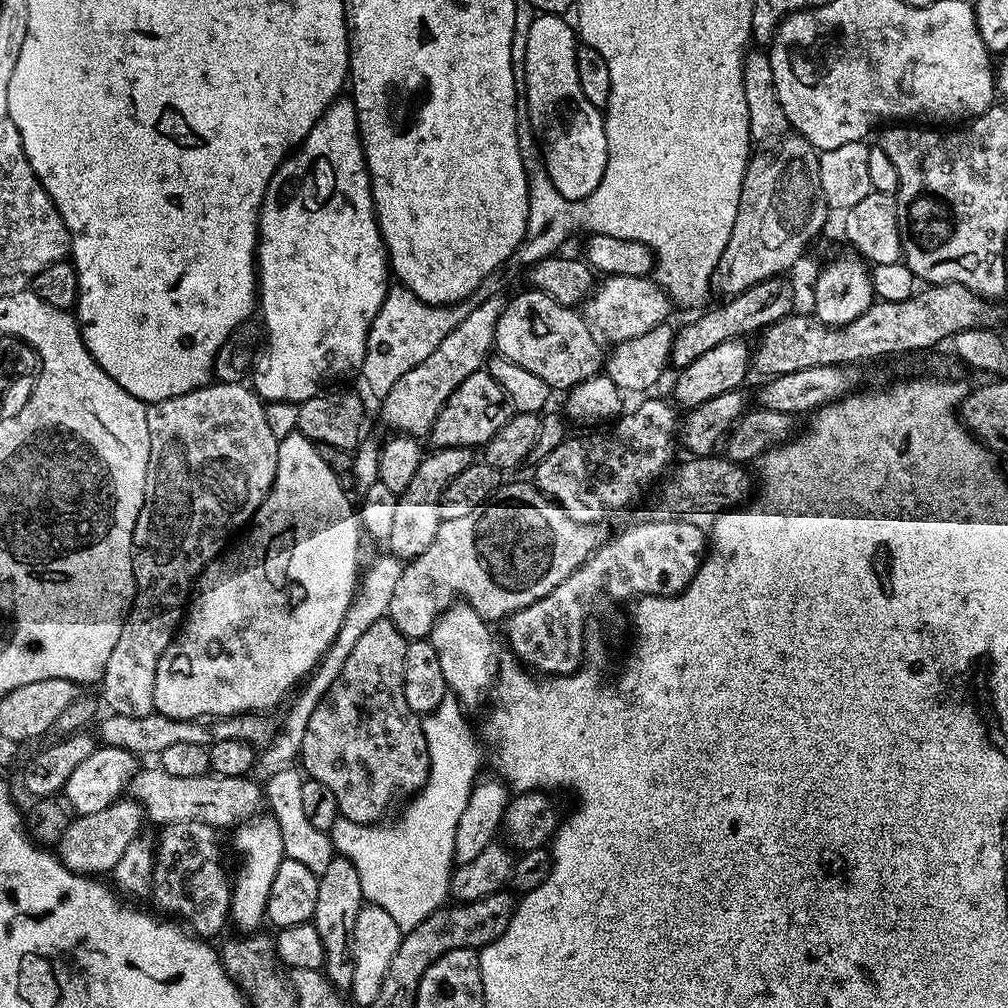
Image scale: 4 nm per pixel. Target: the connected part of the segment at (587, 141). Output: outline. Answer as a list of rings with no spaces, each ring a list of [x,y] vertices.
[[[536,14],[530,22],[529,38],[522,51],[522,67],[524,69],[524,84],[527,88],[530,122],[536,144],[544,155],[544,168],[548,171],[547,183],[562,194],[567,200],[584,200],[594,190],[598,190],[598,182],[602,182],[602,174],[606,174],[606,158],[610,135],[604,126],[604,112],[595,108],[582,94],[582,86],[578,86],[578,66],[576,65],[576,50],[578,36],[573,25],[564,21],[560,14]]]

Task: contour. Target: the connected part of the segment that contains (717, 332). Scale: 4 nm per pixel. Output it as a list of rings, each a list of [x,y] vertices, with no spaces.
[[[783,275],[770,277],[768,280],[760,281],[754,286],[750,286],[745,292],[733,295],[727,299],[726,304],[722,305],[720,309],[709,307],[708,313],[705,316],[700,316],[697,320],[692,320],[689,324],[684,324],[678,328],[676,337],[672,343],[672,359],[670,361],[673,369],[679,370],[690,366],[690,362],[694,362],[698,358],[702,358],[702,354],[706,354],[706,350],[714,350],[714,346],[722,346],[722,342],[736,341],[741,338],[748,338],[748,335],[759,334],[768,328],[774,322],[778,322],[782,318],[793,315],[794,308],[792,303],[795,302],[796,296],[792,293],[792,284],[786,280]]]

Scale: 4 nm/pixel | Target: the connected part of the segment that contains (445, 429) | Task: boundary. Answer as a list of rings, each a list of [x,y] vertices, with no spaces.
[[[487,370],[470,374],[470,378],[466,378],[466,382],[462,382],[454,394],[450,394],[446,406],[442,406],[430,433],[431,447],[479,449],[488,444],[490,438],[502,430],[502,426],[506,426],[509,415],[510,405],[506,394],[502,386],[494,382],[492,375]]]

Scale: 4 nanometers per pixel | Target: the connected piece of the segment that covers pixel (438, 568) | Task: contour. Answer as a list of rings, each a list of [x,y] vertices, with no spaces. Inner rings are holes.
[[[504,482],[484,504],[471,510],[470,514],[463,515],[462,518],[440,521],[438,534],[434,534],[434,542],[430,542],[430,547],[427,548],[424,553],[418,554],[418,558],[409,560],[404,564],[402,578],[398,578],[398,582],[394,586],[394,595],[390,598],[387,619],[392,620],[394,626],[398,626],[398,630],[408,641],[423,640],[431,637],[434,622],[442,613],[452,607],[454,598],[459,598],[463,603],[470,605],[482,619],[489,622],[495,622],[495,620],[500,619],[500,621],[503,621],[505,618],[513,616],[516,612],[520,612],[526,606],[530,606],[534,602],[546,598],[546,594],[550,594],[550,590],[562,586],[562,582],[566,582],[566,578],[570,578],[570,574],[574,574],[574,570],[578,570],[584,565],[592,554],[597,552],[604,544],[606,533],[604,533],[600,527],[601,525],[599,523],[580,524],[574,518],[570,518],[566,514],[566,510],[562,510],[556,501],[548,499],[548,497],[536,487],[535,483],[509,484],[509,482]]]

